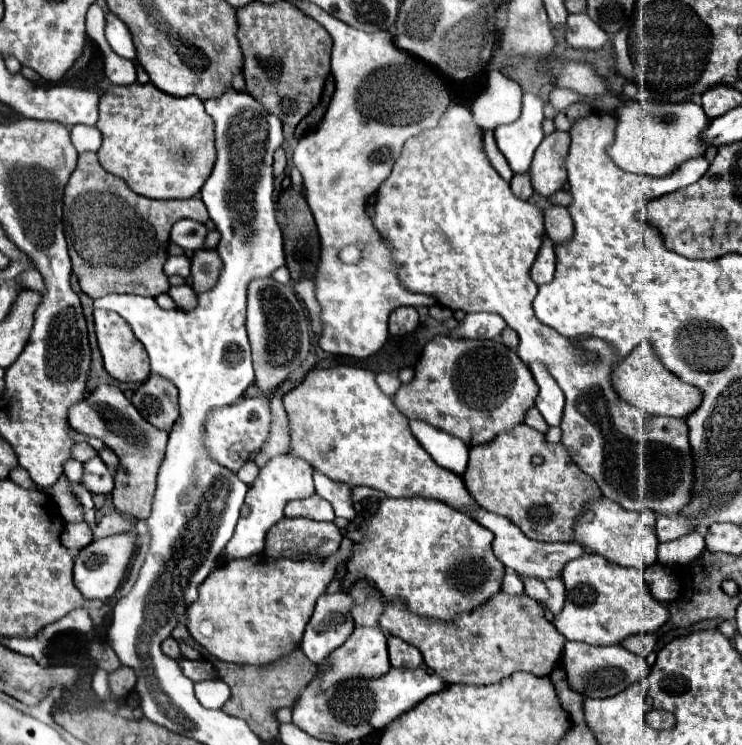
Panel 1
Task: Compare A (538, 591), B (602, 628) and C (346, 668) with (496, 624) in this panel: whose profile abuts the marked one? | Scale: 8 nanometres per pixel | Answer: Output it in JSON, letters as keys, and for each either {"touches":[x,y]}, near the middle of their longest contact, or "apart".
{"A":{"touches":[533,598]},"B":{"touches":[557,629]},"C":{"touches":[383,630]}}

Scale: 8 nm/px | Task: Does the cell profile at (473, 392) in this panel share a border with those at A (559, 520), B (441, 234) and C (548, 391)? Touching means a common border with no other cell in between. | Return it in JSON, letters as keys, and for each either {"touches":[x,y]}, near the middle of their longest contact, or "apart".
{"A":{"touches":[496,435]},"B":{"touches":[520,358]},"C":{"touches":[535,381]}}

